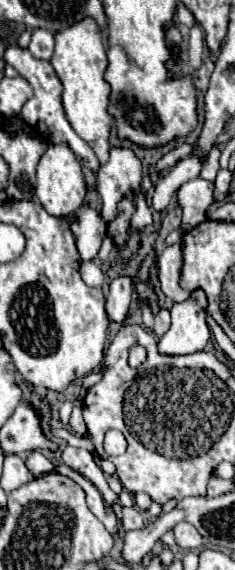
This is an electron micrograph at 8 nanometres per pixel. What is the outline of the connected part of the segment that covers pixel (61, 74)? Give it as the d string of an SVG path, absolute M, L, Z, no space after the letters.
M84 18L78 24L72 24L72 28L66 28L64 32L56 34L56 50L50 60L54 66L64 92L62 92L62 106L66 112L68 122L76 130L80 138L84 138L100 164L108 160L110 150L110 128L112 128L112 116L108 114L110 104L110 84L104 80L104 72L108 68L108 56L104 50L102 30L96 26L92 18Z

